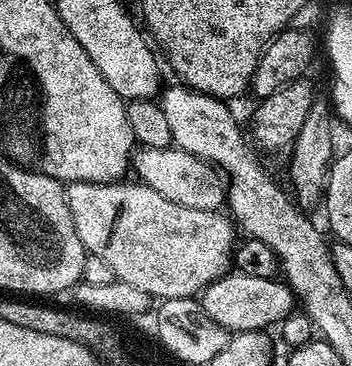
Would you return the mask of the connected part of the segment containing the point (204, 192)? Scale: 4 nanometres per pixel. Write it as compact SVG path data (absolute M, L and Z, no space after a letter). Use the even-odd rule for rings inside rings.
M170 147L138 148L131 158L131 169L140 184L151 187L151 191L159 191L163 199L171 199L171 203L179 203L183 207L196 209L220 210L227 201L227 185L222 174L208 161L199 159L187 151Z

